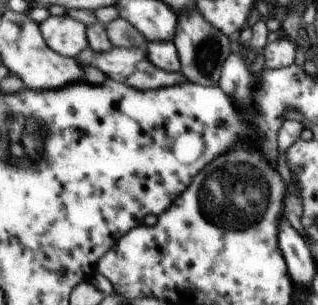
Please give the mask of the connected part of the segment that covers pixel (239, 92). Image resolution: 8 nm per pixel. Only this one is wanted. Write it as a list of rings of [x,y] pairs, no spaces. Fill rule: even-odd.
[[[230,54],[224,62],[222,76],[220,76],[220,88],[230,94],[232,98],[242,102],[242,108],[250,108],[250,90],[252,90],[252,74],[248,72],[248,66],[240,54]]]

